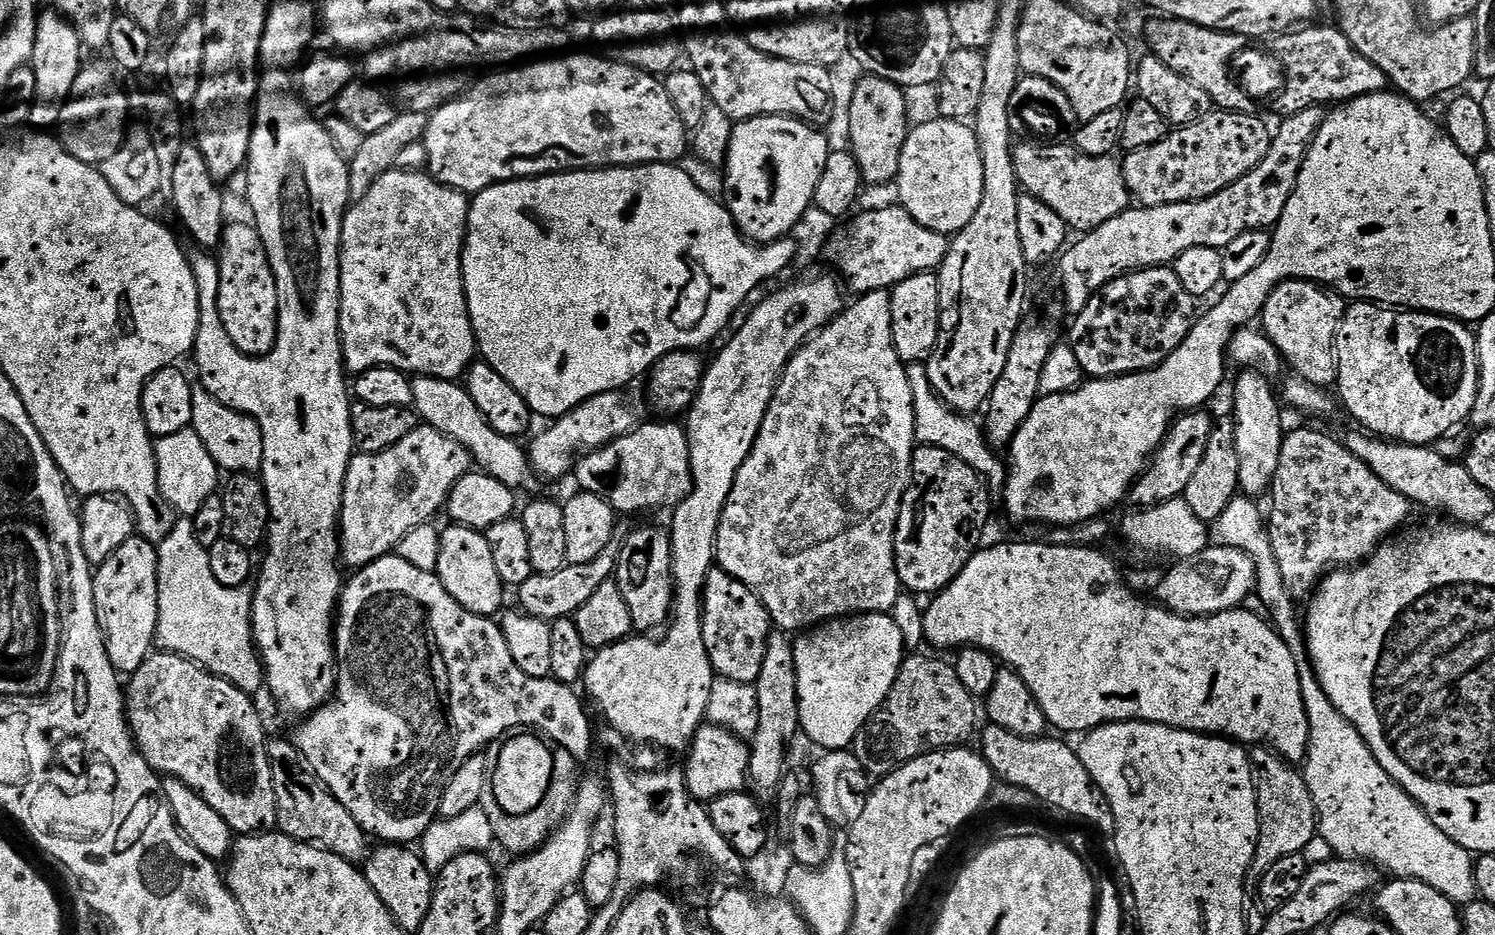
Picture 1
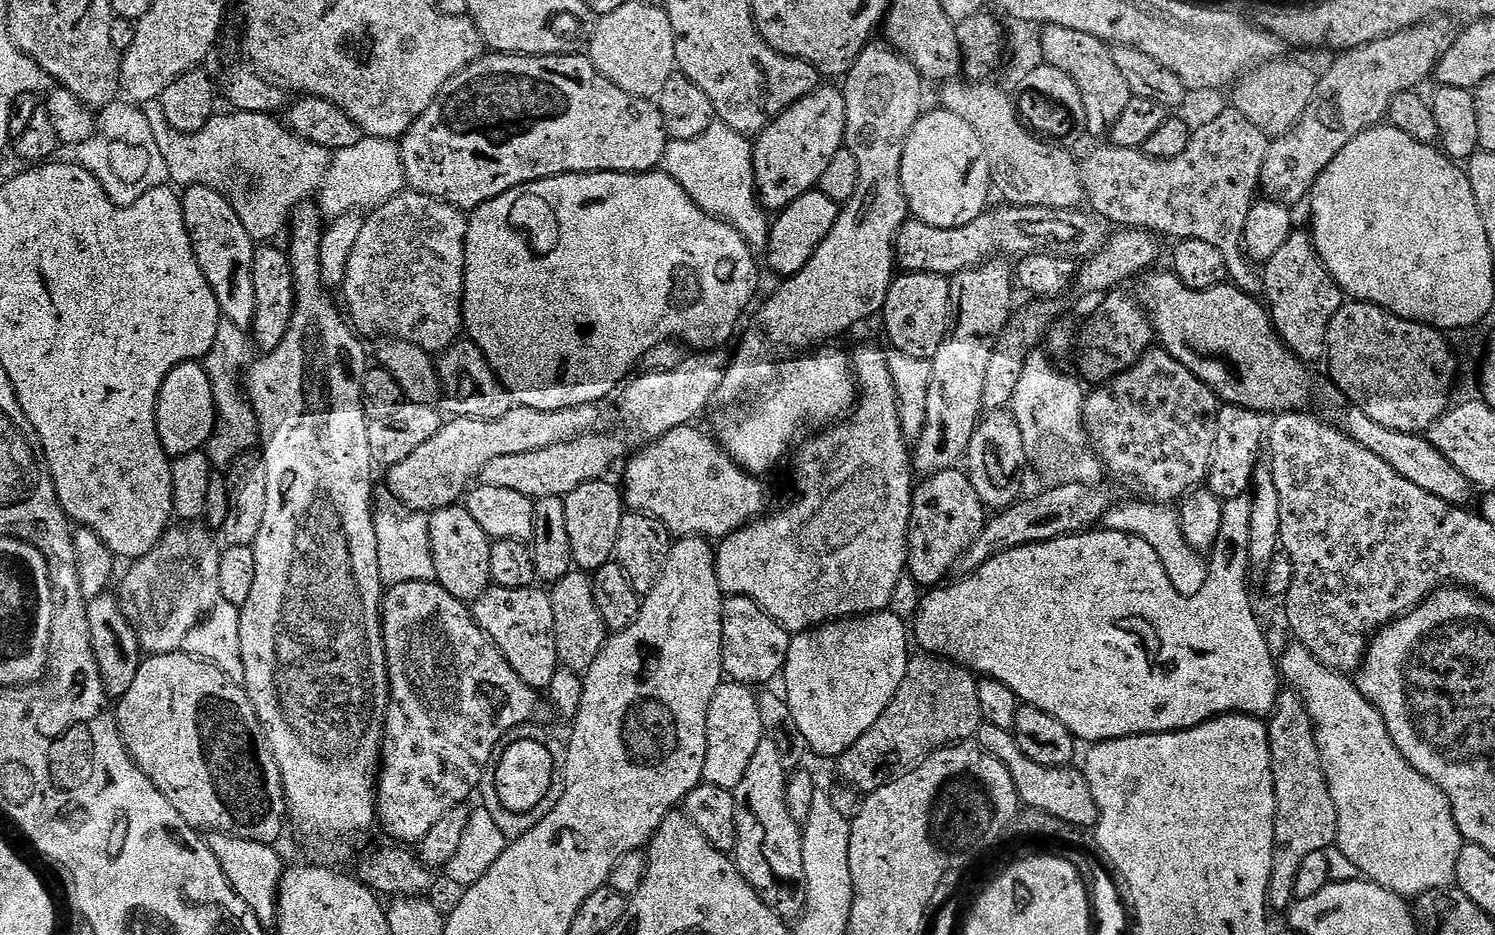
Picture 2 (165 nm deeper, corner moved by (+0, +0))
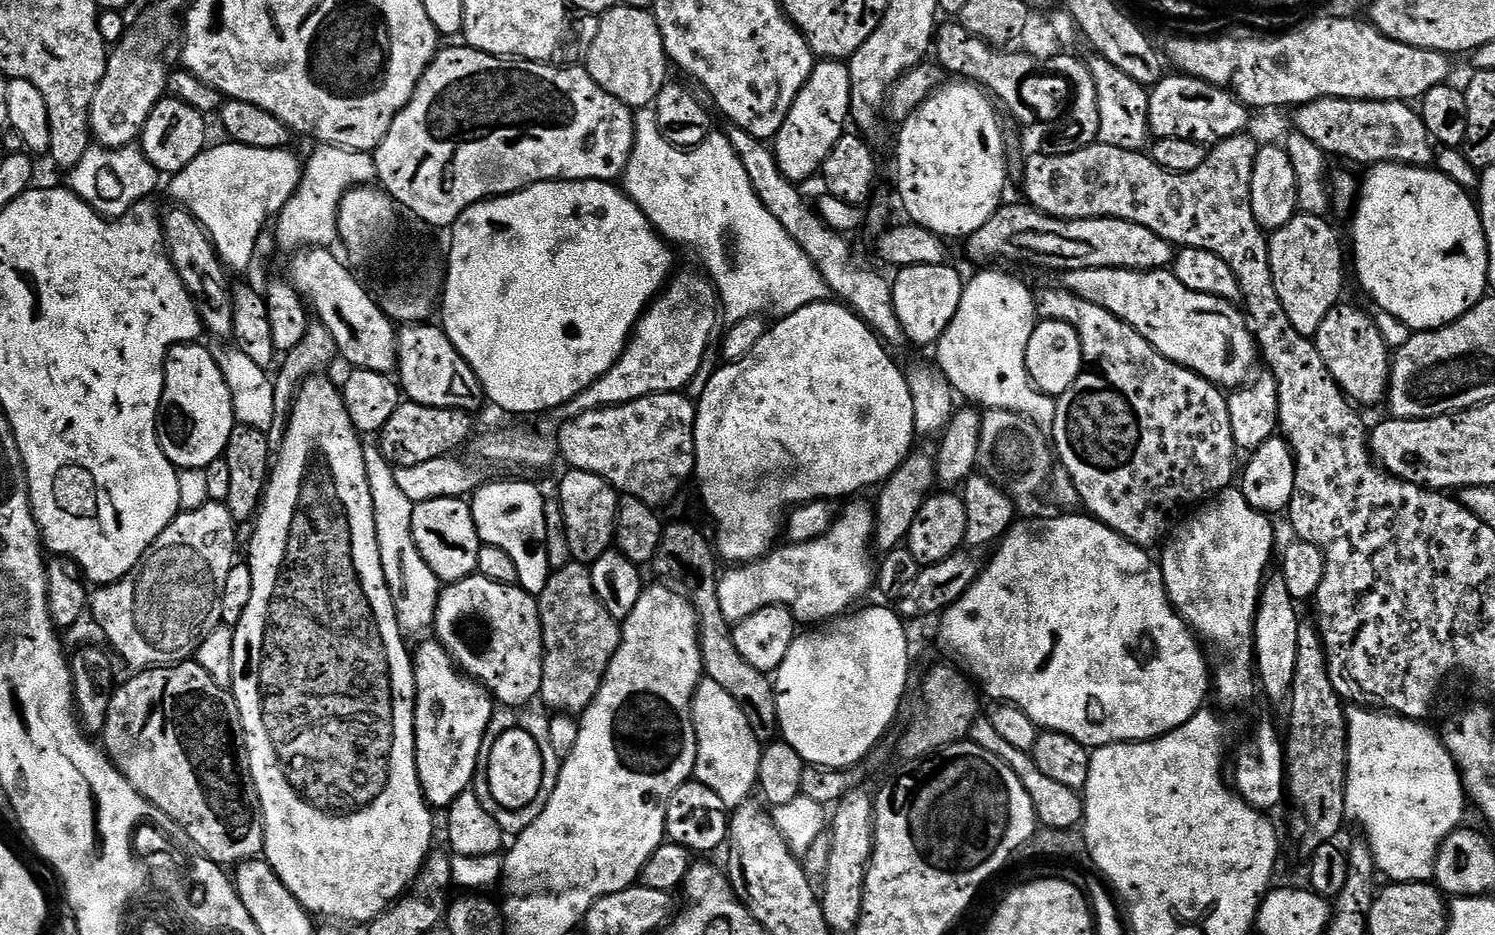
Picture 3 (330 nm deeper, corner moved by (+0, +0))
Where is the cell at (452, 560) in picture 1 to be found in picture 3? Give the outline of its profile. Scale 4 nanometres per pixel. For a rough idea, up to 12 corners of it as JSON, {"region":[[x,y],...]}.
{"region":[[467,499],[415,505],[418,554],[445,585],[476,572],[481,550]]}

